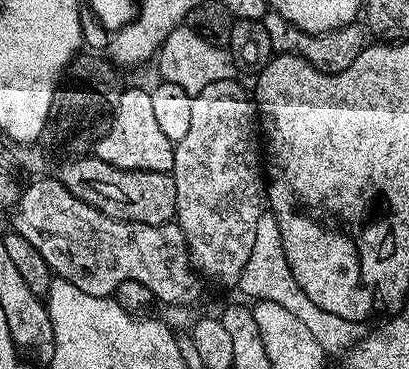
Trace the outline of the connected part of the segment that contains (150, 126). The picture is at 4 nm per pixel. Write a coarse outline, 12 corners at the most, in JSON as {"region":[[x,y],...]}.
{"region":[[125,89],[93,149],[114,169],[171,173],[150,92]]}

